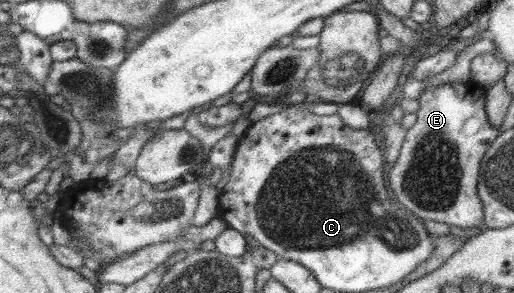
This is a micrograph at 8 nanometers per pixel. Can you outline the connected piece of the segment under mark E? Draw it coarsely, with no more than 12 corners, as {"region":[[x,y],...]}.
{"region":[[476,82],[428,85],[386,172],[421,220],[483,229],[498,136]]}

